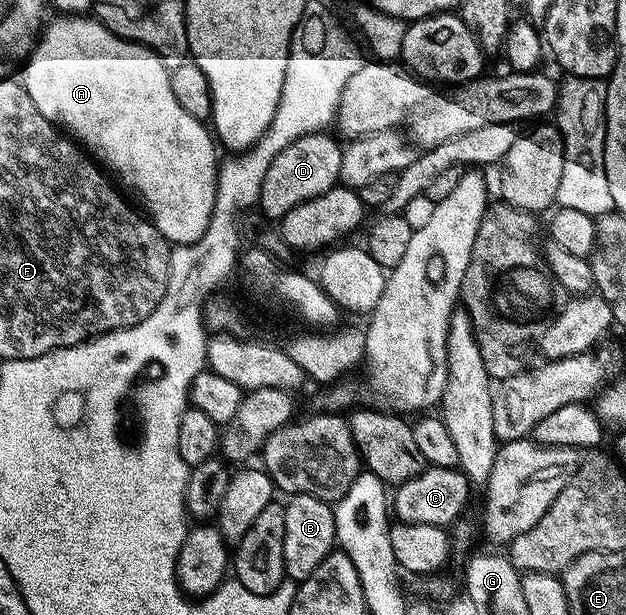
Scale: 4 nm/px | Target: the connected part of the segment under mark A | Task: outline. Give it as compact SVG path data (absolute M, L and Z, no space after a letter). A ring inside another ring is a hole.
M59 16L59 19L51 27L49 26L42 31L41 37L36 41L21 70L22 84L29 92L29 100L33 100L33 104L37 104L37 112L41 112L41 116L45 116L45 120L54 122L56 127L66 131L80 147L89 151L90 157L100 167L106 168L112 175L115 173L141 201L147 202L146 217L151 219L151 223L159 229L161 236L165 236L168 242L175 246L184 246L190 242L201 240L201 236L205 236L213 216L221 157L219 158L218 152L215 151L217 142L212 131L204 123L189 116L189 112L185 112L185 108L181 108L177 96L173 96L171 70L159 59L154 50L149 49L148 46L140 46L138 42L129 42L126 38L119 38L109 28L101 25L98 18L94 16Z

